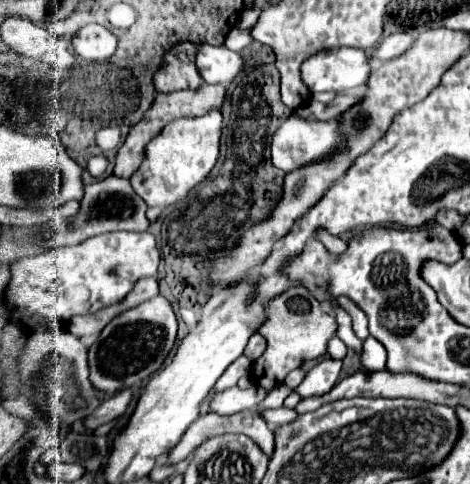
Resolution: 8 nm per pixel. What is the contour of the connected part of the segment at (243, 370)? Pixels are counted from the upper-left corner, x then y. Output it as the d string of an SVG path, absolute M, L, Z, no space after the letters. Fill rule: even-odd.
M238 357L238 361L234 361L234 363L224 371L224 375L216 381L214 389L220 391L220 389L226 389L226 387L236 385L238 379L244 377L244 375L250 371L250 365L252 365L250 359L246 359L246 357Z

